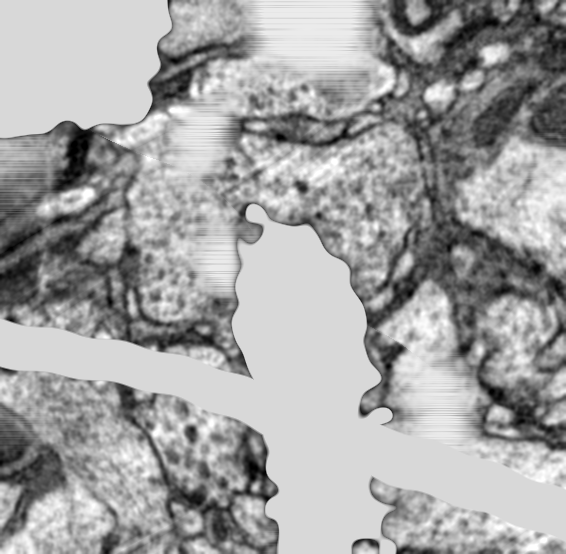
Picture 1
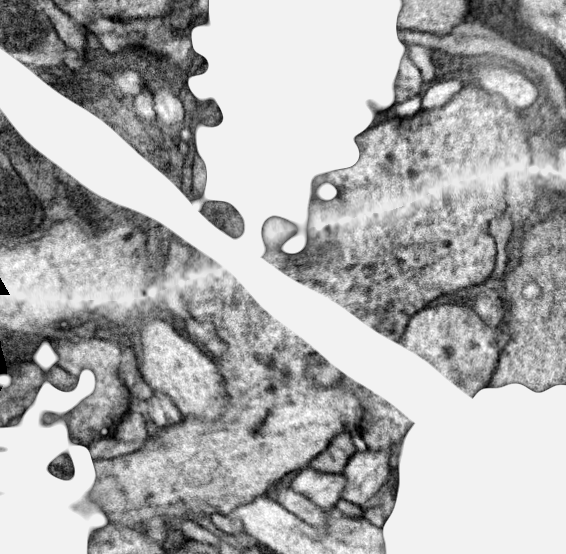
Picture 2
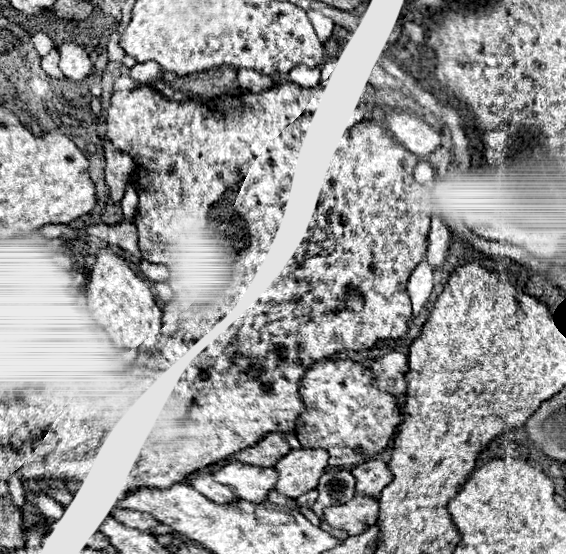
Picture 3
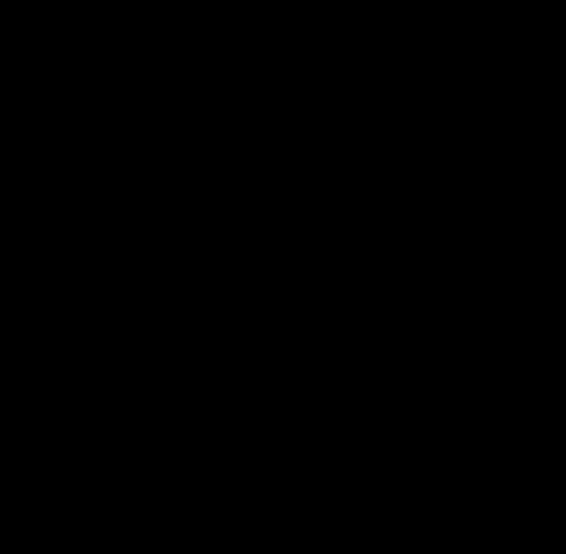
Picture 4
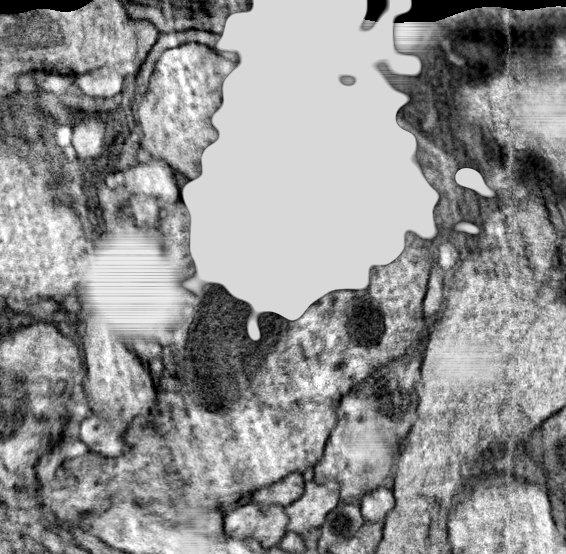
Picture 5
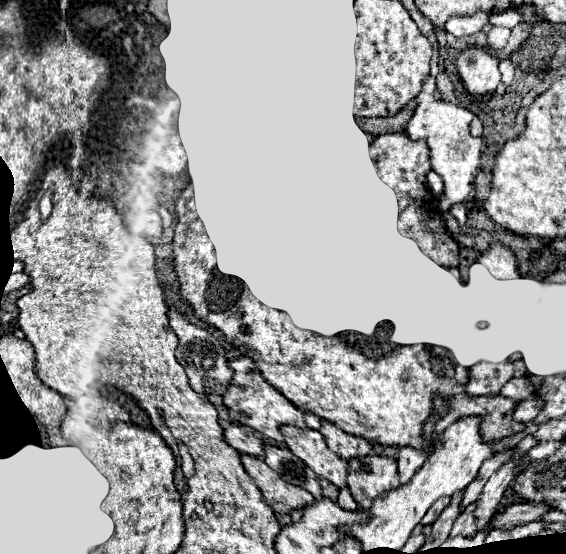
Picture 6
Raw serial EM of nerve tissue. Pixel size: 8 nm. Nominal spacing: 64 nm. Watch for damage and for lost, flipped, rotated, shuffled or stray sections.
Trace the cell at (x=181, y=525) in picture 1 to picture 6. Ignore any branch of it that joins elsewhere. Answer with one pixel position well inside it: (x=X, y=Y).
(x=241, y=439)

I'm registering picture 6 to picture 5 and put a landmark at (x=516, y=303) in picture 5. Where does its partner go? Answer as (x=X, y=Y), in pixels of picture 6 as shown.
(x=81, y=292)

